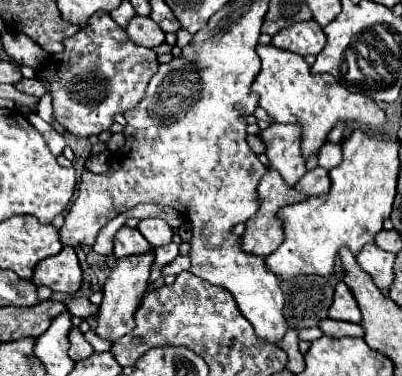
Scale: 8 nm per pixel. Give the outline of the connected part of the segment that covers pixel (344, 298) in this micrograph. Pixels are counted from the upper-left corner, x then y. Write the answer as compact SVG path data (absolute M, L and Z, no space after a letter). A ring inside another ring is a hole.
M338 283L334 289L334 301L328 309L330 319L338 321L350 321L350 323L360 323L360 309L350 293L350 289L344 283Z

